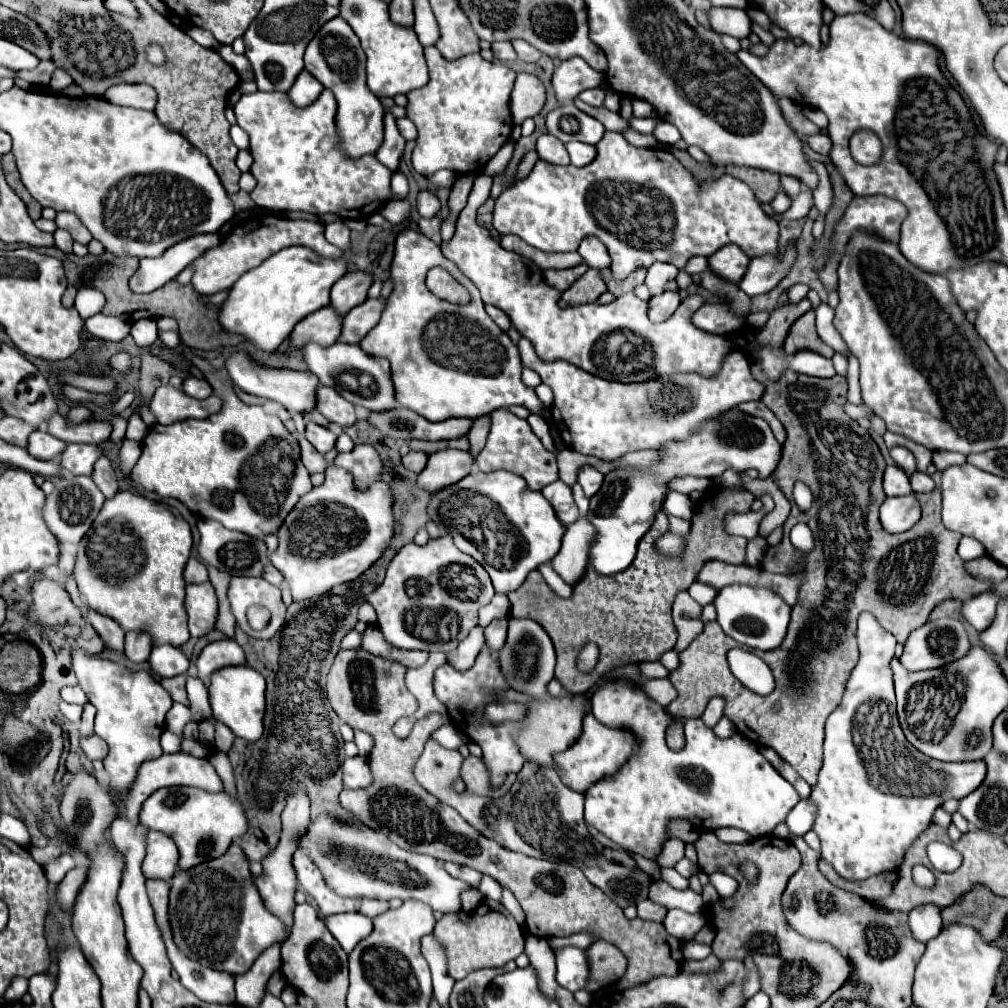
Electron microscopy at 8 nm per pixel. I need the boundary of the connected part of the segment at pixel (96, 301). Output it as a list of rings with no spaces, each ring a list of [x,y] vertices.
[[[87,287],[79,289],[77,299],[75,299],[75,309],[79,311],[79,315],[81,315],[83,319],[89,319],[91,315],[101,313],[103,305],[105,305],[103,293],[99,293],[97,289],[87,289]]]

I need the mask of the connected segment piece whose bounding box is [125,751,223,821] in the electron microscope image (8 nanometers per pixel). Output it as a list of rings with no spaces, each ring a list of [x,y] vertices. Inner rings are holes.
[[[173,753],[173,755],[161,755],[157,759],[151,759],[147,763],[141,765],[139,769],[139,777],[135,779],[135,785],[131,787],[131,793],[127,793],[127,817],[131,821],[139,821],[139,811],[141,811],[141,805],[145,803],[145,799],[155,793],[157,789],[161,787],[173,787],[173,785],[189,785],[189,787],[201,787],[201,789],[207,789],[207,791],[221,791],[223,785],[221,785],[221,777],[215,773],[213,765],[207,761],[207,759],[199,759],[199,757],[193,757],[189,753]]]

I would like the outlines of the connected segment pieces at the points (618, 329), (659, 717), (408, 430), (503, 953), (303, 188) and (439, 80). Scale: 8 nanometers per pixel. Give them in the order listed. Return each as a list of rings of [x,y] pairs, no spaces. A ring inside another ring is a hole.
[[[485,173],[475,179],[469,201],[459,213],[457,231],[449,243],[441,243],[441,249],[443,255],[455,261],[455,265],[477,285],[485,303],[509,313],[513,327],[535,345],[535,351],[539,351],[539,357],[545,361],[565,359],[591,375],[621,383],[653,381],[657,377],[669,377],[675,373],[699,373],[703,377],[715,377],[723,359],[731,353],[727,341],[727,337],[731,337],[735,341],[751,343],[751,353],[745,349],[739,351],[743,351],[747,357],[755,357],[755,363],[771,381],[779,381],[785,371],[813,377],[835,375],[833,363],[815,351],[801,349],[797,353],[785,353],[783,347],[755,343],[755,329],[751,327],[743,329],[741,335],[715,335],[695,327],[691,317],[705,303],[701,295],[689,295],[663,323],[653,323],[647,317],[647,301],[641,301],[635,293],[625,293],[609,305],[589,303],[561,309],[557,305],[559,291],[551,289],[543,281],[543,271],[535,267],[533,261],[503,249],[485,227],[477,225],[475,213],[479,205],[487,201],[491,181],[493,177]]]
[[[629,679],[599,687],[591,705],[593,715],[605,725],[631,729],[639,739],[639,749],[615,777],[597,781],[585,793],[585,821],[633,853],[655,859],[665,841],[665,825],[675,817],[689,819],[693,827],[699,825],[699,831],[737,827],[763,837],[773,833],[801,801],[795,787],[761,755],[755,741],[741,733],[719,739],[701,719],[675,719]],[[675,721],[683,721],[687,739],[683,751],[671,751],[665,743],[665,731]]]
[[[393,407],[379,413],[367,415],[369,425],[379,429],[385,437],[393,439],[427,439],[427,441],[441,441],[441,439],[455,439],[465,435],[471,429],[471,419],[445,419],[439,423],[431,423],[419,413],[405,409],[405,407]]]
[[[483,901],[483,905],[471,915],[469,923],[459,921],[457,915],[445,915],[441,921],[437,921],[433,933],[447,949],[449,973],[457,981],[475,969],[503,967],[521,953],[521,929],[517,927],[513,915],[493,901]]]
[[[325,89],[309,107],[295,107],[285,93],[255,91],[243,95],[233,107],[241,129],[249,133],[253,167],[259,181],[251,199],[271,211],[307,211],[313,215],[339,213],[343,219],[367,219],[391,201],[391,173],[375,155],[349,159],[339,149],[335,127],[337,101]]]
[[[425,47],[425,59],[429,65],[429,83],[421,89],[407,93],[407,117],[415,123],[419,137],[413,149],[413,169],[425,177],[433,175],[439,169],[453,169],[457,173],[481,171],[487,159],[491,159],[511,137],[513,121],[509,111],[509,95],[515,83],[517,73],[509,69],[505,63],[485,61],[479,53],[471,53],[459,59],[445,59],[437,47]]]

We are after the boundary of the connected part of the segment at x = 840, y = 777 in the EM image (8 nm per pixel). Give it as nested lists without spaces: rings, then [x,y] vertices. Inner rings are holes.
[[[861,613],[857,641],[861,659],[847,681],[839,707],[827,719],[823,769],[819,773],[819,783],[811,791],[811,799],[819,811],[813,831],[821,839],[821,857],[849,881],[869,879],[881,871],[897,871],[909,845],[929,827],[935,809],[947,799],[967,797],[983,783],[983,777],[987,775],[985,761],[943,763],[911,747],[899,727],[895,711],[895,687],[891,671],[891,659],[895,657],[897,645],[895,637],[883,629],[871,613]]]

